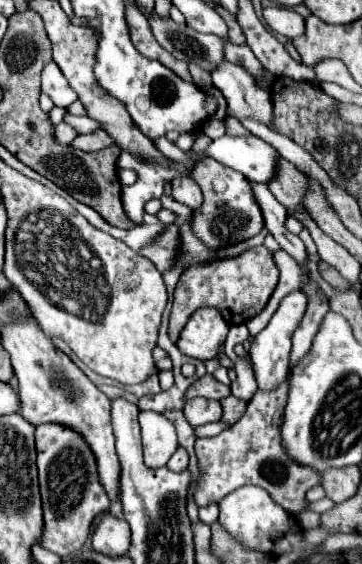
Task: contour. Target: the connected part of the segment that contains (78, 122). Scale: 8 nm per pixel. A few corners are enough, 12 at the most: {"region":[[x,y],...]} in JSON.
{"region":[[66,115],[70,123],[80,133],[90,133],[100,127],[90,117]]}

